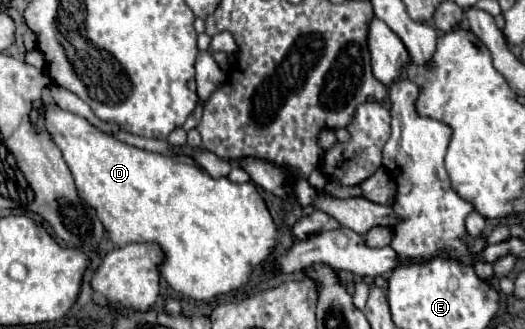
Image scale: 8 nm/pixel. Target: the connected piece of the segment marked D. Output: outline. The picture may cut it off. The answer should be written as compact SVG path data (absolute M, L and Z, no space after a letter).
M57 105L45 107L45 125L75 177L79 197L97 211L109 239L119 247L125 247L127 241L155 243L163 253L157 269L177 293L197 301L211 301L217 295L239 291L249 283L253 269L263 265L279 245L277 225L263 197L257 193L255 183L249 181L239 185L231 183L227 177L213 179L189 157L159 155L125 145L101 133L87 119L63 111Z

